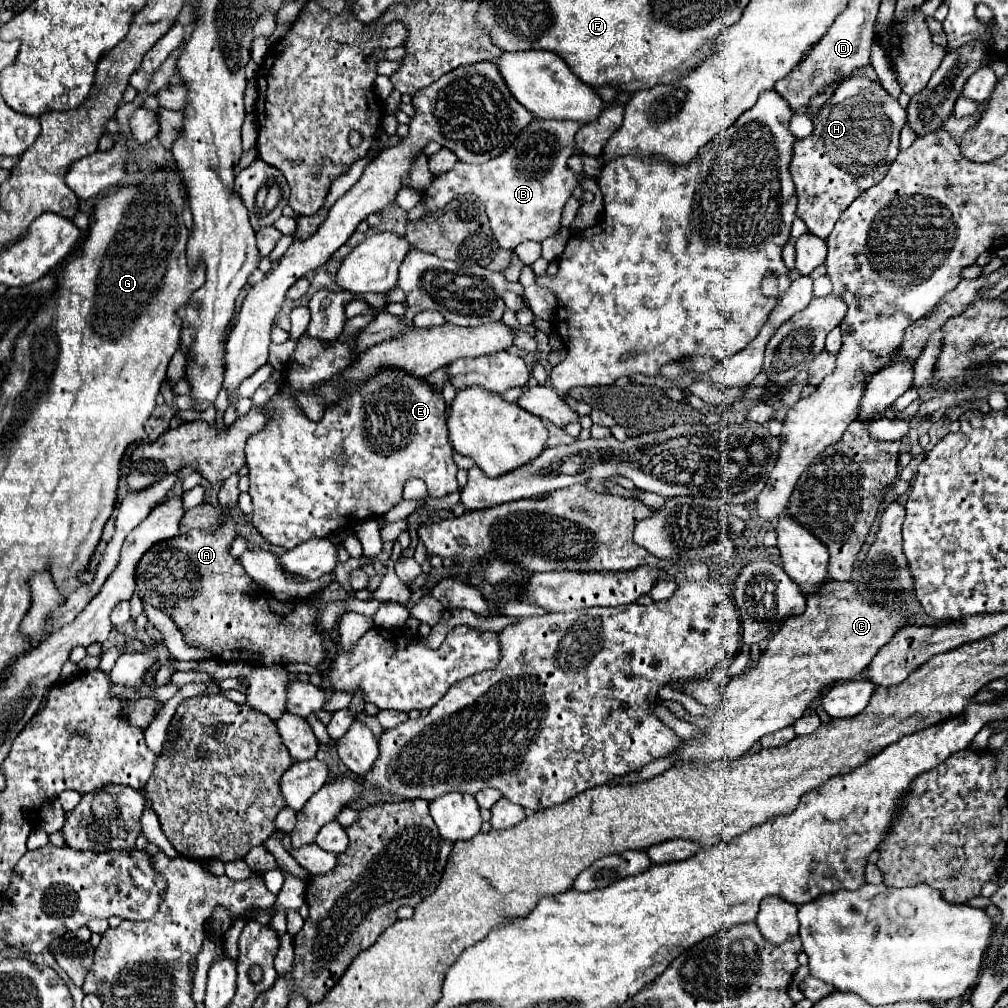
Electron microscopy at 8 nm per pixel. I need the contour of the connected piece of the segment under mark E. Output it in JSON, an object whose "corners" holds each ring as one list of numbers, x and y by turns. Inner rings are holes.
{"corners":[[303,334,289,360,287,384,275,394,275,406,283,406,281,414,275,414,267,430,255,434,245,448,251,480,249,496,253,498,253,526,267,542,287,550,311,538,325,538,341,526,387,514,403,500,403,486,409,478,421,478,431,498,443,498,459,490,455,480,457,466,451,456,453,448,447,436,443,396,421,378,407,378,407,374,375,374,359,394,351,394,347,402,331,406,321,422,307,422,291,402,283,402,283,390,311,390,315,382,325,382,331,374,343,370,343,366,351,366,355,358,351,354,351,342,355,342,355,336,345,344,333,342,327,346]]}

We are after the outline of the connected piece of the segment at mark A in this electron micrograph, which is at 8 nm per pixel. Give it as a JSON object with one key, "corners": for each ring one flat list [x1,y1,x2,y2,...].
{"corners":[[229,520,213,534,193,530,187,536,177,536,153,546,143,556,143,562,139,562,139,598,171,614,171,620,183,632,187,644,207,648,213,658,221,658,223,662,245,660,267,666,287,666,297,662,309,666,321,664,325,658,323,638,337,642,339,632,321,632,317,620,325,604,347,600,345,588,339,582,329,584,321,594,321,600,301,600,301,612,297,604,283,604,269,596,253,598,243,594,251,586,251,578,229,554,235,530,235,522]]}

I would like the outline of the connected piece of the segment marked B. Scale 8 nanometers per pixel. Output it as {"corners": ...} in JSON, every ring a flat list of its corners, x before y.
{"corners":[[533,118,533,122,519,132,519,136,511,142,509,148,505,148,497,158,485,162,485,164,465,164,457,162,449,172,433,176,429,188,423,192,425,200,425,214,433,214,441,210,445,204,453,200,455,194,465,194,471,192,475,194,489,216,489,226,491,232,501,248,515,248,517,244,525,240,535,240,541,242,547,236,553,236,561,228,561,210,567,204,567,200,573,196,573,190,579,186,581,174,575,174,569,170,567,160,575,152,575,134,581,128,581,122,573,120,543,120,543,118]]}

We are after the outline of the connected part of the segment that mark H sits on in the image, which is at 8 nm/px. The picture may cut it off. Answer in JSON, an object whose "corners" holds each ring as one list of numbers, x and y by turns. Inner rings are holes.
{"corners":[[849,76,835,94,827,100,827,104,813,118,811,136,795,142,793,158,791,158,791,176,797,192,797,216,807,224,807,230,819,238,827,238,843,214,847,206,863,194,863,190,879,184,887,174,891,162,895,162,899,154,899,132,907,122,907,112,899,106,899,102,887,94,887,90,867,76]]}

